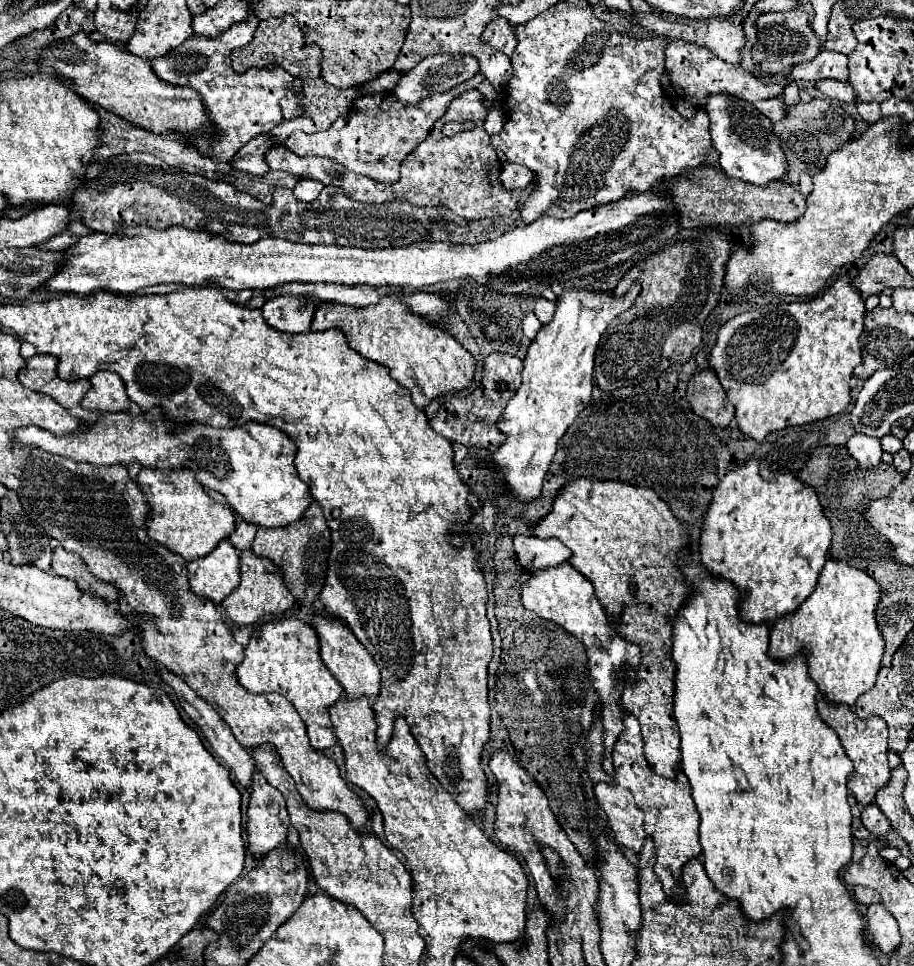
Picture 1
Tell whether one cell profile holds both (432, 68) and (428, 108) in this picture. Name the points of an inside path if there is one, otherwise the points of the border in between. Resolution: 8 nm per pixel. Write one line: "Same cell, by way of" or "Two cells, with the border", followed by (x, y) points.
Two cells, with the border (391, 91), (404, 104), (417, 104), (428, 96), (446, 92), (446, 90), (462, 84), (462, 82), (467, 82), (480, 71)

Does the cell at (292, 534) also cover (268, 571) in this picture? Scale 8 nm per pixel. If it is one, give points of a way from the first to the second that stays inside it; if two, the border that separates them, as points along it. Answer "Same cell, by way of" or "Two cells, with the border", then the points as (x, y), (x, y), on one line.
Two cells, with the border (251, 549), (254, 551), (254, 554), (269, 558), (280, 567), (280, 572), (284, 575), (284, 580), (290, 592), (296, 598), (297, 603)

